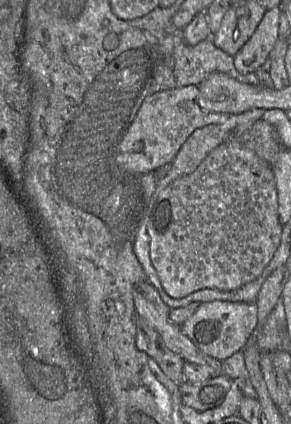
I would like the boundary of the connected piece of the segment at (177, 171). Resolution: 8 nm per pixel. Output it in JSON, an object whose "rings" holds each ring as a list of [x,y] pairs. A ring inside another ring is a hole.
{"rings":[[[254,108],[231,114],[223,123],[196,129],[182,145],[169,166],[156,170],[158,188],[165,188],[174,180],[194,172],[205,157],[223,143],[239,125],[261,119],[265,109]]]}

